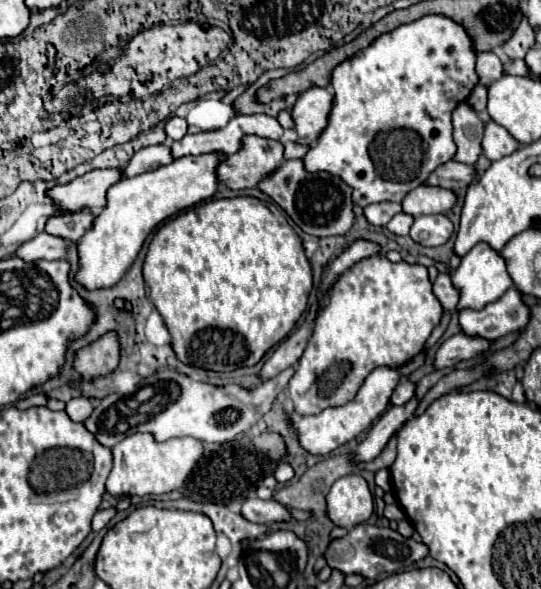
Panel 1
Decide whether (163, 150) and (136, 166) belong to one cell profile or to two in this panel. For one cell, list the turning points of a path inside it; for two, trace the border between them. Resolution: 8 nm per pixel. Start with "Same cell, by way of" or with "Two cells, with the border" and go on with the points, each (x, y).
Same cell, by way of (146, 156)

